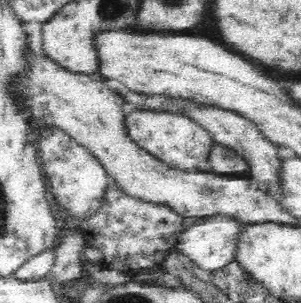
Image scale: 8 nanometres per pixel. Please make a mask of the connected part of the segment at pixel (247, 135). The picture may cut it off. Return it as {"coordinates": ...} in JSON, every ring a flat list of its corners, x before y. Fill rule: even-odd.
{"coordinates":[[179,96,171,97,171,100,173,102,167,103,167,106,179,106,179,108,165,108,165,113,179,112,181,115,192,118,199,123,199,126,207,130,216,144,223,144,242,154,243,158,246,158,251,165,248,176,254,177,261,190,270,192,279,201,279,162,281,159,276,154,276,145,267,140,267,137,252,120,234,110,225,110,223,107,213,104,203,104]]}

